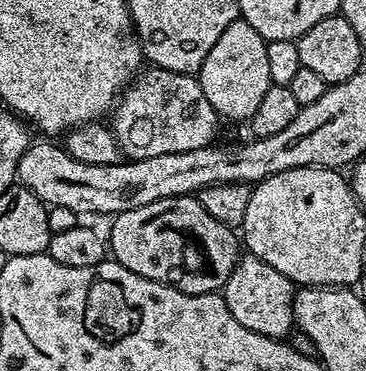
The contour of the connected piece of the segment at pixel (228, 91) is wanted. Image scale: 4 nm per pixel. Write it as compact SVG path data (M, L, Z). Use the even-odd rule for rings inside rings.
M236 20L221 32L221 37L213 48L209 48L209 56L197 71L201 84L201 92L205 92L205 100L213 104L220 119L243 118L249 120L253 112L257 112L261 99L271 87L269 76L269 59L267 43L248 22Z

